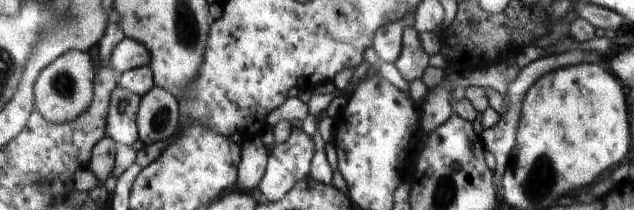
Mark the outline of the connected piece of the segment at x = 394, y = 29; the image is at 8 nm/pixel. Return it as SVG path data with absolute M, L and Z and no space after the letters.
M398 20L396 24L386 24L376 32L374 50L382 62L392 62L394 66L400 62L400 56L404 54L404 32L404 20Z

